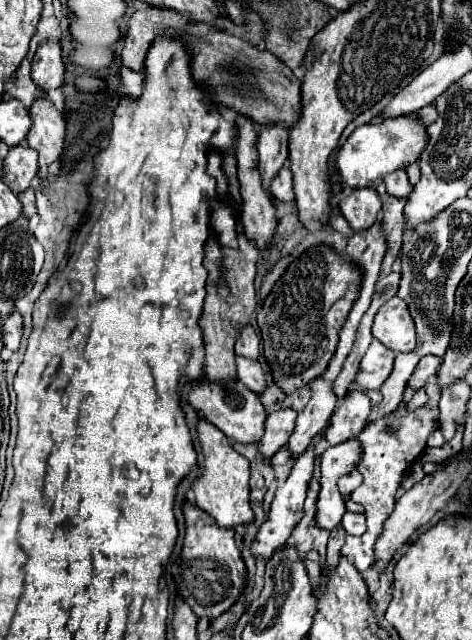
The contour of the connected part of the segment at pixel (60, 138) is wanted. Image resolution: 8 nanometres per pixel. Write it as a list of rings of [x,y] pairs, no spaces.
[[[45,97],[33,101],[29,115],[33,119],[33,127],[27,135],[27,145],[39,153],[39,175],[45,177],[49,163],[57,161],[63,151],[65,121],[55,105]]]

